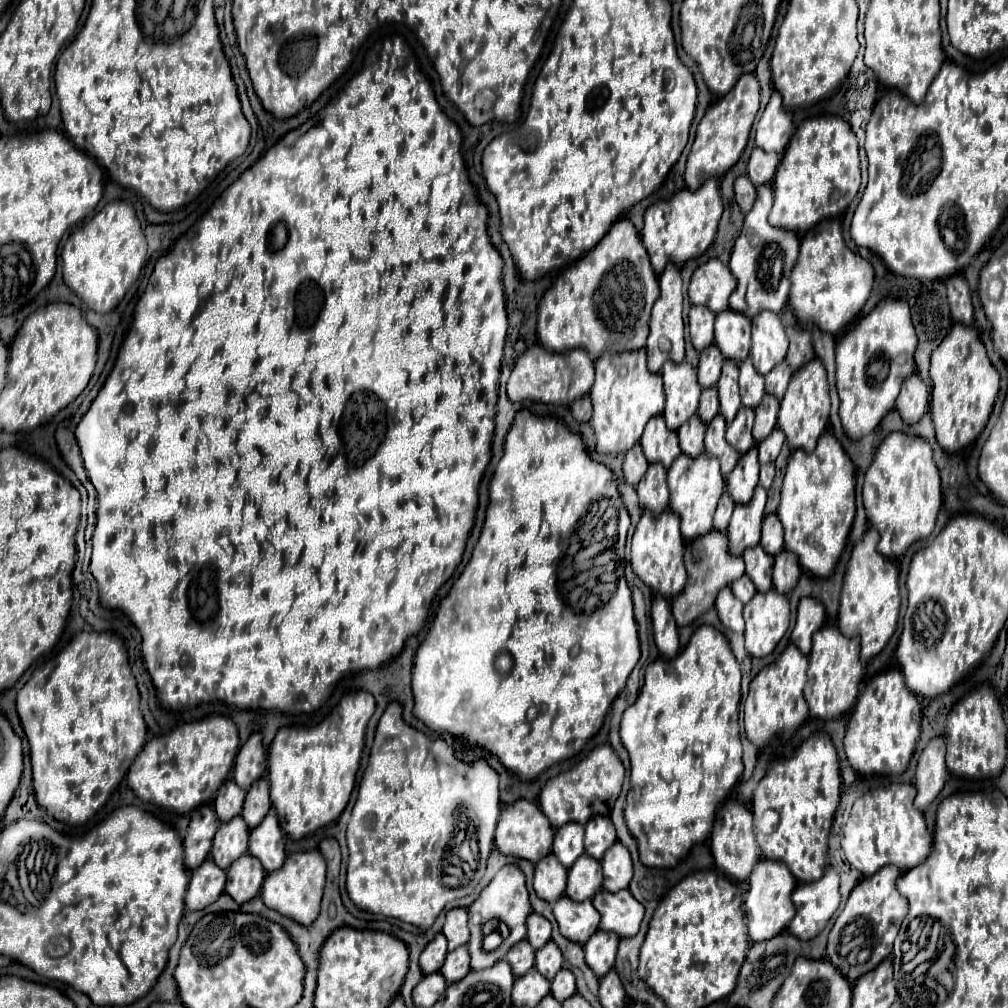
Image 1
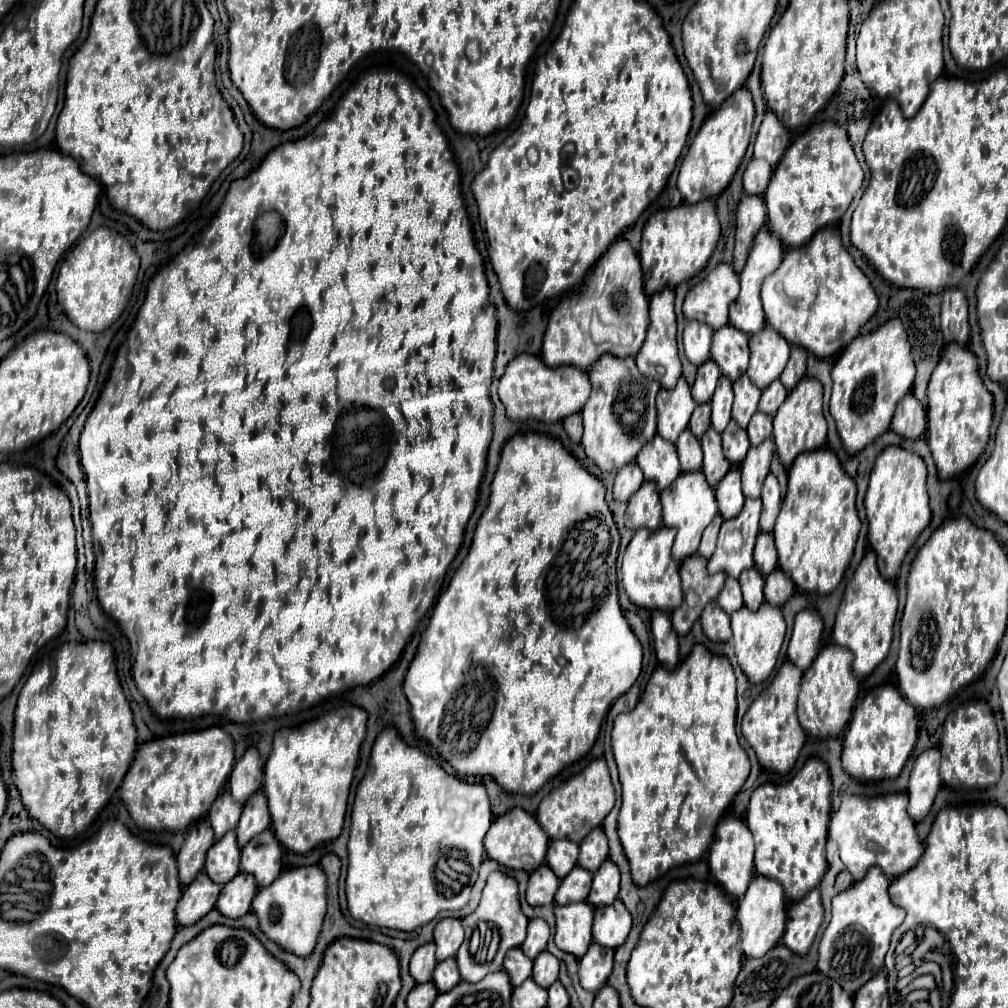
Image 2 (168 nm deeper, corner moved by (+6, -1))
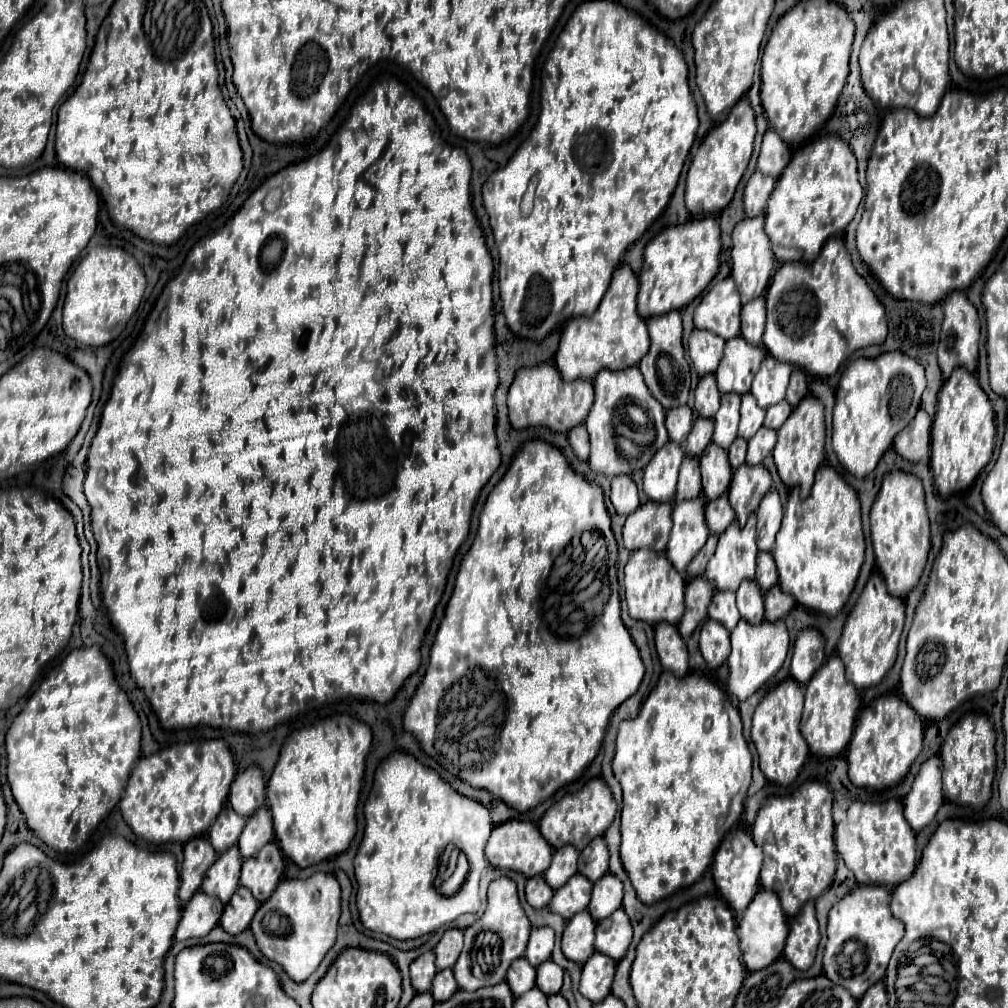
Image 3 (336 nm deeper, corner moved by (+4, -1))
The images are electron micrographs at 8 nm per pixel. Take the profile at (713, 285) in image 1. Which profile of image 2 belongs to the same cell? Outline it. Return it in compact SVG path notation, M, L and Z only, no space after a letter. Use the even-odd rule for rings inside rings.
M720 262L704 280L688 290L684 300L684 316L718 330L728 324L728 306L736 300L738 292L738 274L730 264Z

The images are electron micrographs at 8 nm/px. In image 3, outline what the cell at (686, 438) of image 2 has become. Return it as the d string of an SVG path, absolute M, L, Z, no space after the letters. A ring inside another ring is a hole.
M686 456L686 458L682 460L682 466L680 466L680 476L678 476L678 484L676 484L674 502L678 504L678 500L698 498L698 496L702 496L698 460L694 460L694 458L688 458L688 456Z

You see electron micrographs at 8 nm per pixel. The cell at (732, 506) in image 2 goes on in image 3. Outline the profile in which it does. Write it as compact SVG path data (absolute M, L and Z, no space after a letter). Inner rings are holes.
M728 494L706 504L706 526L710 534L722 534L734 522L734 518L736 514L728 502Z

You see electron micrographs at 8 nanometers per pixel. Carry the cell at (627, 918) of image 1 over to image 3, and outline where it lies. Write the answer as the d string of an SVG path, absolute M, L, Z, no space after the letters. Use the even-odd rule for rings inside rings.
M622 908L606 920L598 922L598 940L594 940L594 948L596 942L598 952L610 956L612 960L622 960L622 956L626 956L628 946L632 942L632 926Z

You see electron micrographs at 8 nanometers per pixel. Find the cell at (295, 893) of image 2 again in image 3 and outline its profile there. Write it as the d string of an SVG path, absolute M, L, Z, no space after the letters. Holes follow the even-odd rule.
M316 872L308 880L282 880L274 896L258 908L252 918L252 932L260 952L280 964L294 982L306 982L336 942L340 918L340 884L332 874Z

